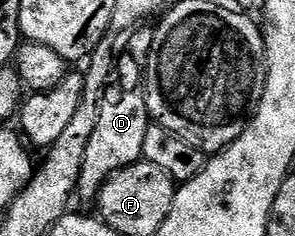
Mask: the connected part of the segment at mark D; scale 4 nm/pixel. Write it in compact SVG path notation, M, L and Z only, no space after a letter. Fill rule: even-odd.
M140 70L116 72L115 78L101 92L101 104L97 110L95 129L91 132L91 142L83 157L83 169L79 173L76 198L89 205L96 204L97 194L103 185L119 169L142 162L143 140L150 125L149 110L145 100L143 75Z

